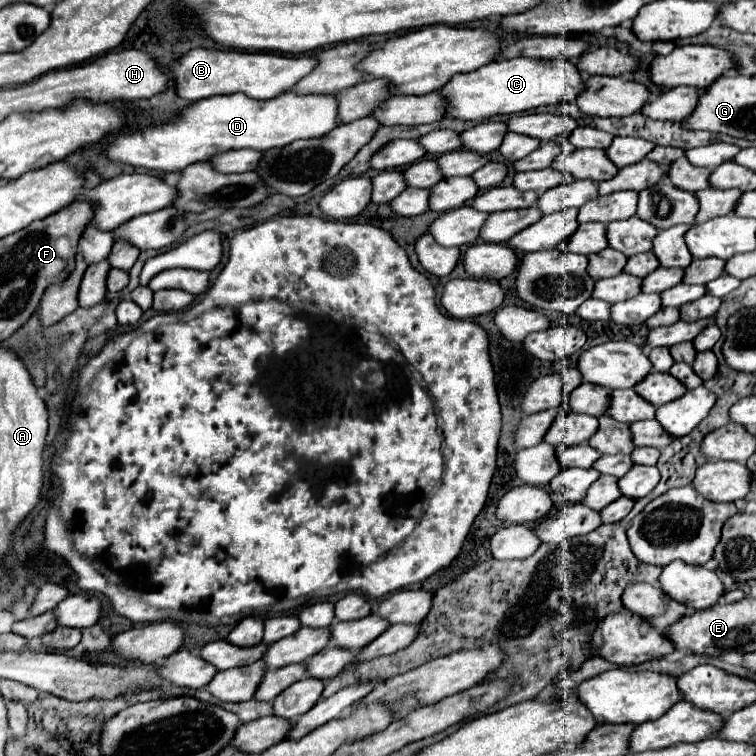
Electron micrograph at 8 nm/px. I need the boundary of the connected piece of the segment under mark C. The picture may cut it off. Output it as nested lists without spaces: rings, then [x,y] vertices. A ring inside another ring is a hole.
[[[512,58],[494,60],[474,72],[454,76],[446,88],[440,88],[446,96],[446,118],[482,122],[492,116],[510,116],[534,110],[538,106],[572,102],[582,92],[584,80],[578,68],[564,58],[536,60],[536,58]]]

